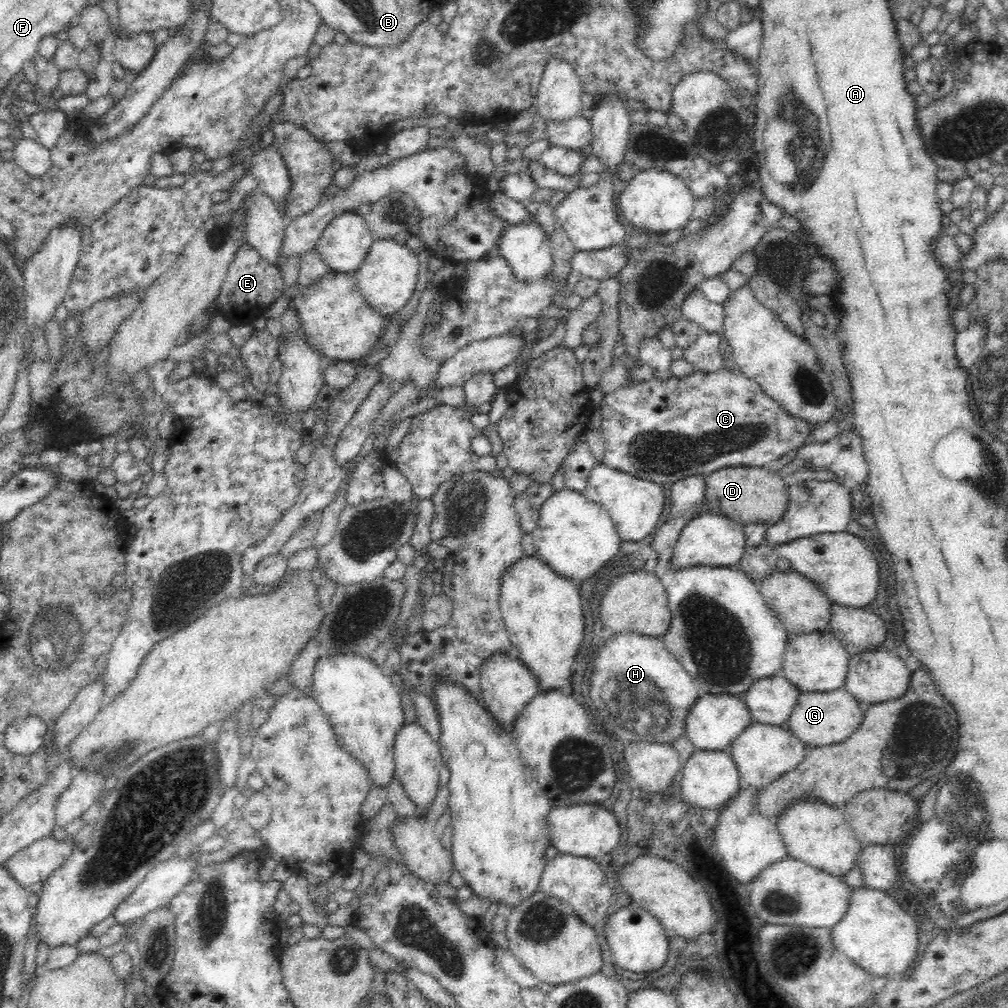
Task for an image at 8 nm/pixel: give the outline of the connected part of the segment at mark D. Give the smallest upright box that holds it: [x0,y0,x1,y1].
[704,466,788,526]

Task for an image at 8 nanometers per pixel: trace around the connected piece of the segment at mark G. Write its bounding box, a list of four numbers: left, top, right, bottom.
[783,687,865,747]

